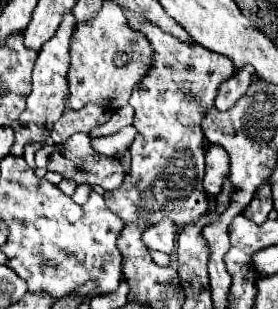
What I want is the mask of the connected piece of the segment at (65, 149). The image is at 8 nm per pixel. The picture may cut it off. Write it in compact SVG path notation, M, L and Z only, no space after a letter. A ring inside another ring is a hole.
M75 133L73 137L69 137L65 143L57 145L55 153L49 157L49 165L47 171L57 171L63 179L71 179L77 185L99 185L105 191L113 191L117 189L123 179L125 179L125 169L121 165L121 161L117 157L105 157L99 155L93 147L91 147L91 137L87 133Z

